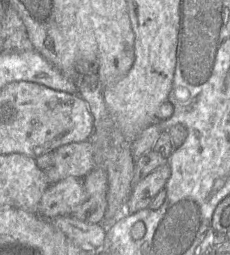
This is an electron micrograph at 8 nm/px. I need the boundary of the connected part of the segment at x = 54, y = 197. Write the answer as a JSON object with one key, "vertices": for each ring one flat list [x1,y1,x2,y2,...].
{"vertices":[[67,177,46,189,36,215,42,216,43,219,72,215,84,200,84,178]]}

